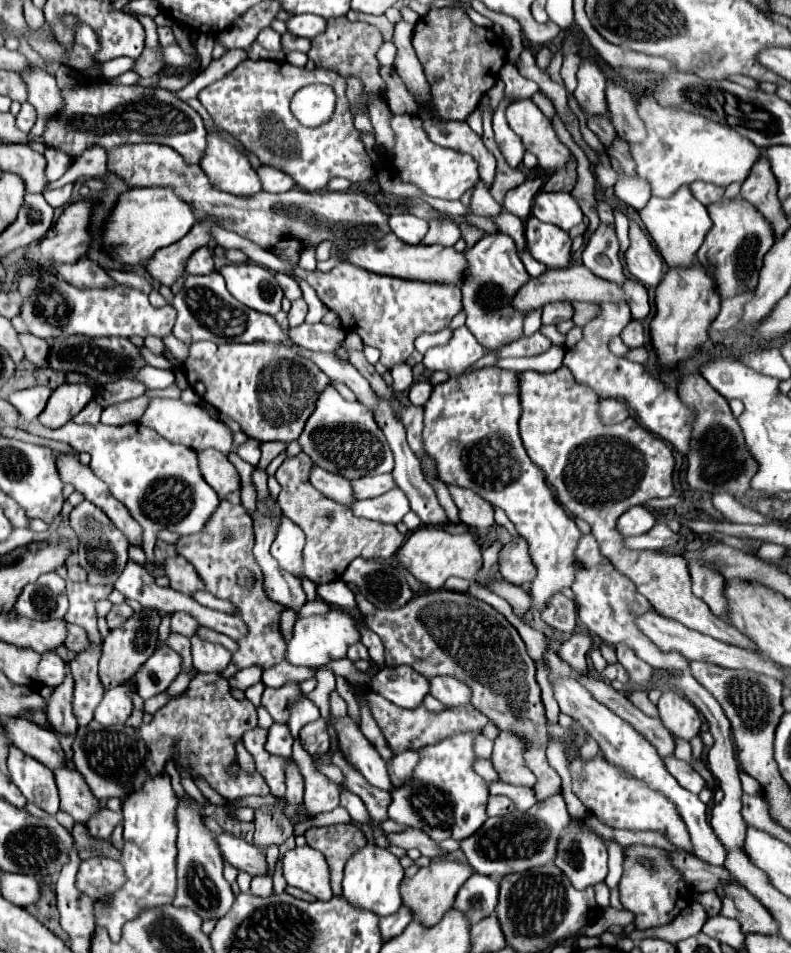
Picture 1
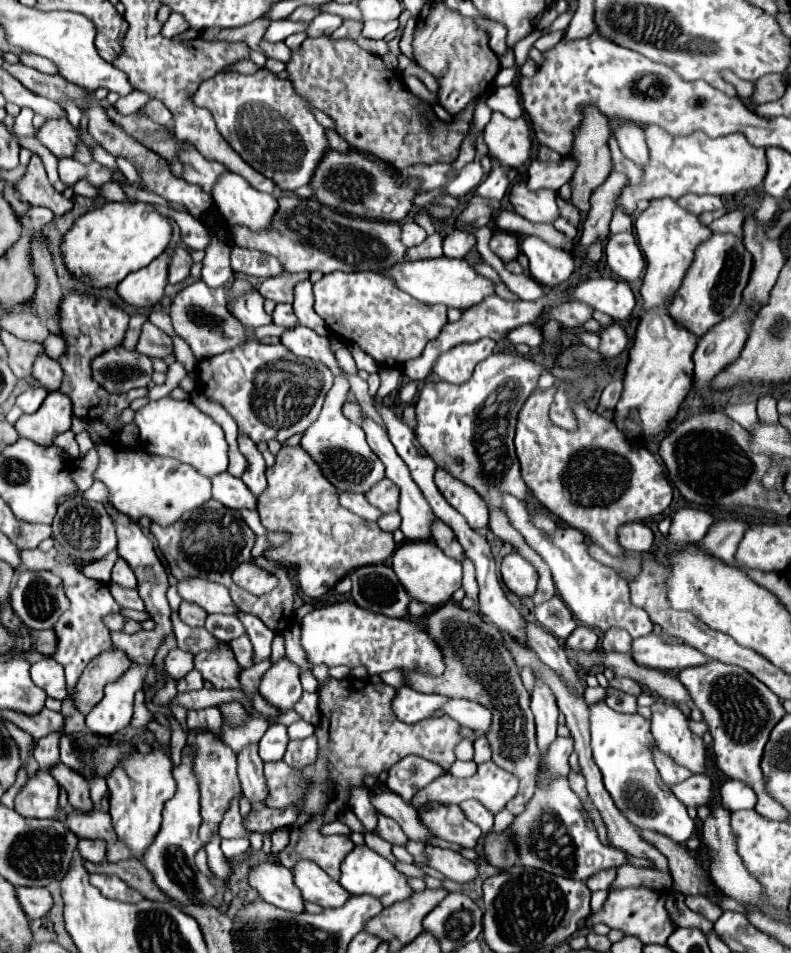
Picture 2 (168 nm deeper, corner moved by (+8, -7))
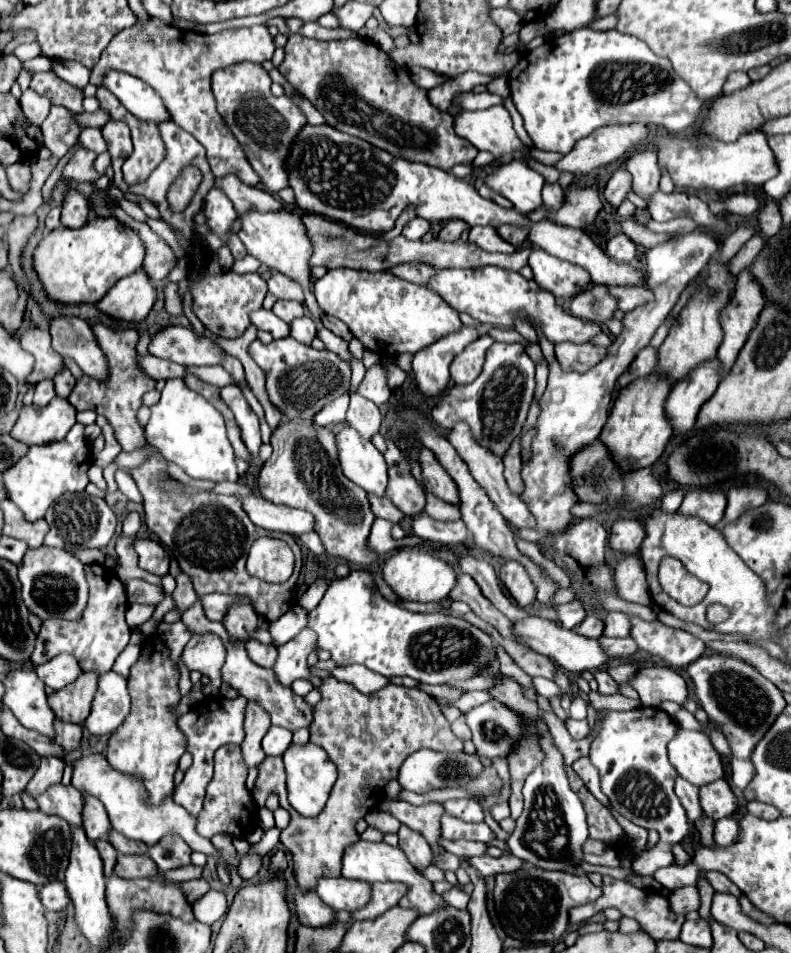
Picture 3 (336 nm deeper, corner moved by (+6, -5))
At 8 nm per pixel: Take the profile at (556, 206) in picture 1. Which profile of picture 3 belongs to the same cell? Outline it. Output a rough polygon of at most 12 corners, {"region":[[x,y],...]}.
{"region":[[520,159],[486,185],[528,215],[542,207],[544,177]]}

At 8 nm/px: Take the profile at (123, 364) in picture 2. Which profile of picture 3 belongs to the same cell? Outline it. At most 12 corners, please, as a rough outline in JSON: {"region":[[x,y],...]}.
{"region":[[138,355],[138,367],[152,379],[184,377],[184,367],[154,355]]}

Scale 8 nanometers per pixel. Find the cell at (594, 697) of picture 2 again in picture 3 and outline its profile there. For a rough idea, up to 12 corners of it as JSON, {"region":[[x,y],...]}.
{"region":[[575,697],[568,711],[577,720],[587,717],[589,702]]}

